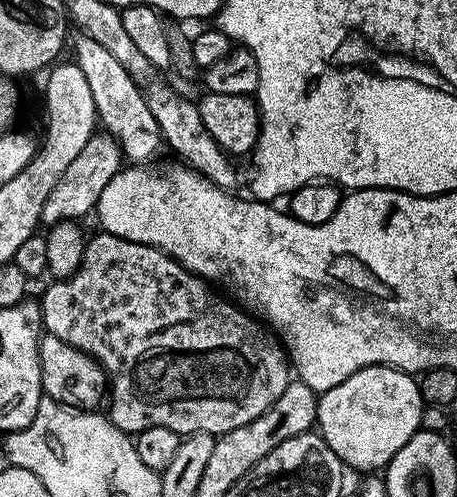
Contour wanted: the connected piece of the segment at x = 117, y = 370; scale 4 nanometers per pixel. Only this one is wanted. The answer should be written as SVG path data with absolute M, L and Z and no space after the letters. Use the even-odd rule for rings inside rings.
M104 231L98 232L98 237L91 236L85 241L85 250L78 269L65 280L54 280L45 289L45 294L39 297L41 307L41 323L44 332L51 337L58 337L63 343L83 351L88 357L97 361L107 378L107 416L117 429L136 435L147 427L171 427L171 431L188 435L191 433L211 433L220 435L227 431L235 431L235 427L243 427L243 423L251 423L251 419L259 419L279 395L288 387L291 380L291 366L288 356L276 336L256 316L242 311L232 300L224 296L216 297L208 281L196 277L187 271L173 257L168 257L150 245L131 243L122 237L116 237Z

